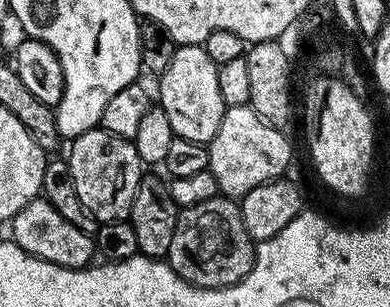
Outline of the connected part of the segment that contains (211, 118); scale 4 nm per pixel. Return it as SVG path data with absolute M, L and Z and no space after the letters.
M175 46L172 61L168 61L168 69L161 71L159 79L162 80L158 83L156 99L164 113L168 113L168 125L172 125L175 136L210 144L212 137L216 137L216 129L220 129L220 121L224 121L227 105L224 97L220 97L218 64L208 57L205 46Z

